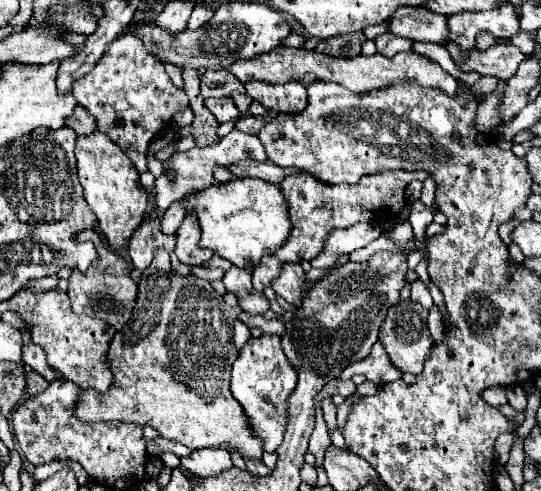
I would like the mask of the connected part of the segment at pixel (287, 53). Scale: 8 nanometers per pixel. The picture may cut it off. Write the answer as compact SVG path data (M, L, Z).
M279 46L275 48L277 52L267 60L267 54L263 56L255 56L251 60L237 60L235 64L231 64L227 70L241 82L269 82L269 84L285 84L291 80L297 80L301 84L311 84L315 80L325 80L325 82L337 82L345 88L349 88L351 92L371 92L377 88L385 88L389 82L393 80L415 80L419 86L431 86L431 88L439 88L449 96L457 94L457 86L459 80L455 80L451 74L447 74L439 64L427 60L425 56L417 54L417 52L401 52L395 58L387 58L387 56L379 56L379 54L371 54L371 56L353 56L351 60L339 60L335 56L323 56L321 52L315 50L305 50L305 48L291 48L291 46Z

